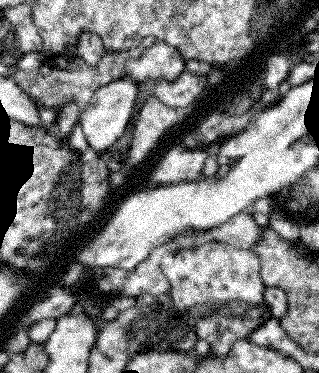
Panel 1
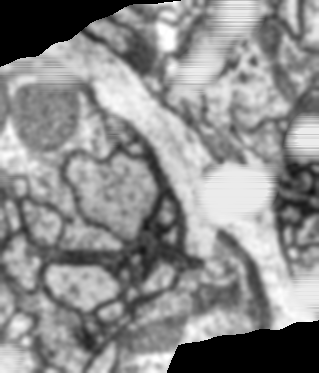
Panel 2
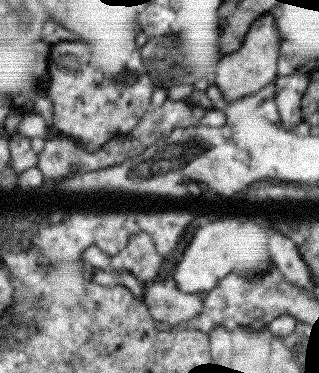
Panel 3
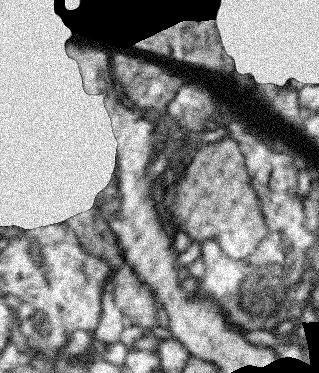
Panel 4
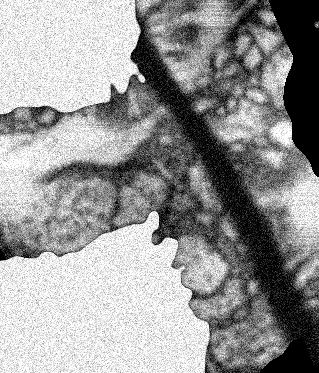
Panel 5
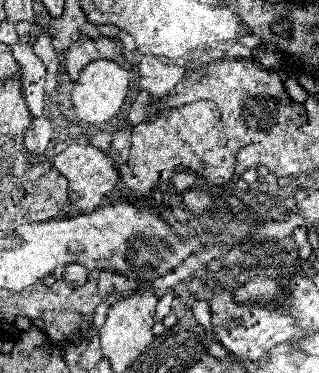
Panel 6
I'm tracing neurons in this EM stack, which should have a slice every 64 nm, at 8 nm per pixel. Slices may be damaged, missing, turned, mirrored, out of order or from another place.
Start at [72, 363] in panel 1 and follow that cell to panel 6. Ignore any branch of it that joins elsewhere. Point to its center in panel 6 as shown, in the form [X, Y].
[129, 327]

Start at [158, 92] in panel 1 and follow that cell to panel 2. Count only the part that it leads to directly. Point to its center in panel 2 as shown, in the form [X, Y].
[44, 223]

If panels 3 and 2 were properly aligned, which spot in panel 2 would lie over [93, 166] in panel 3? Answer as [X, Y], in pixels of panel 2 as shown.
[194, 126]

